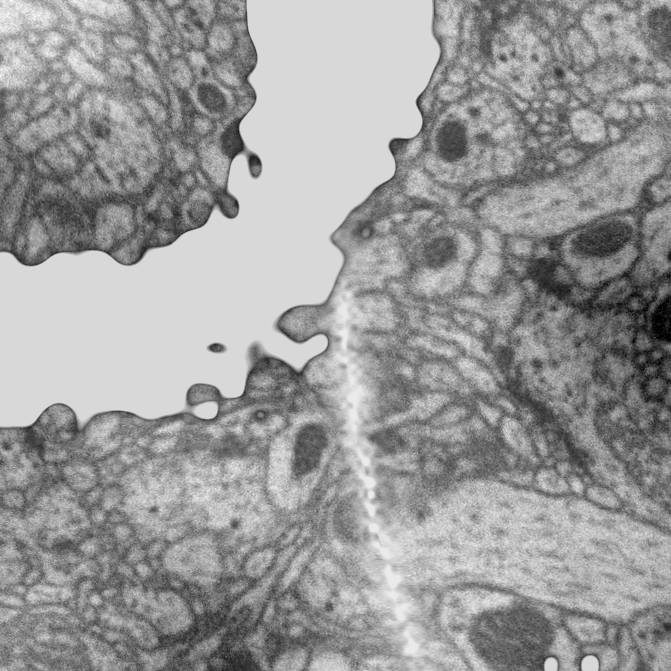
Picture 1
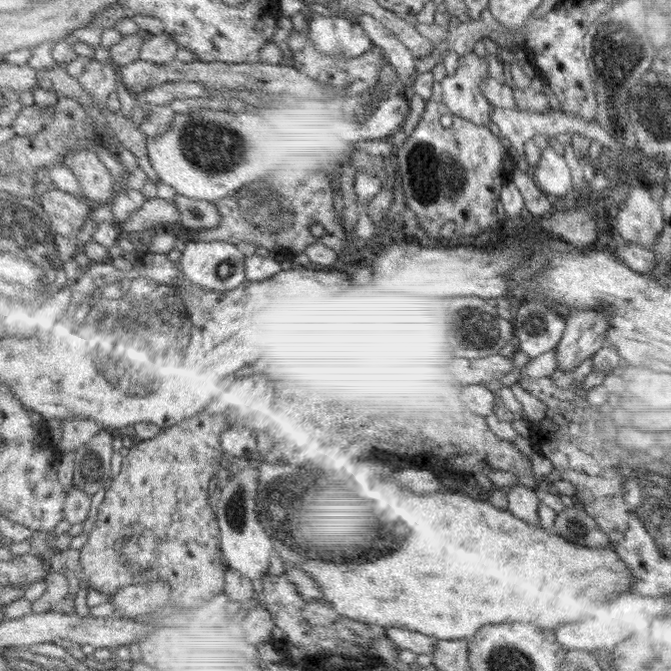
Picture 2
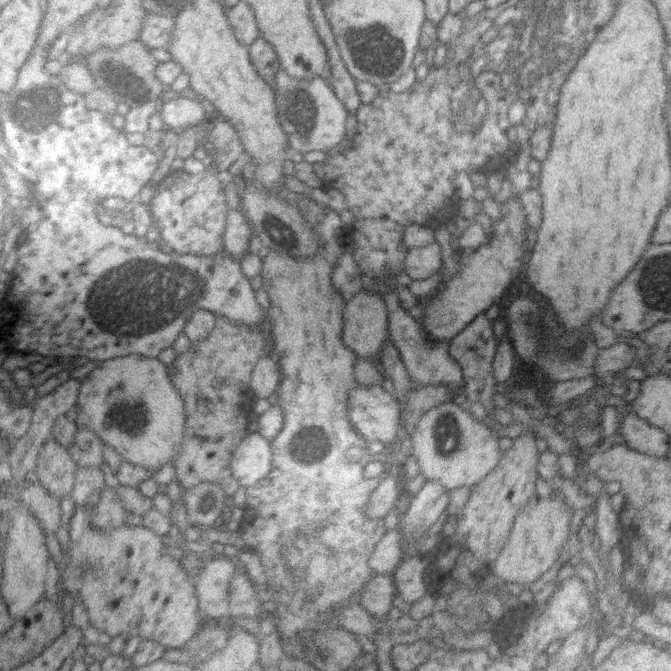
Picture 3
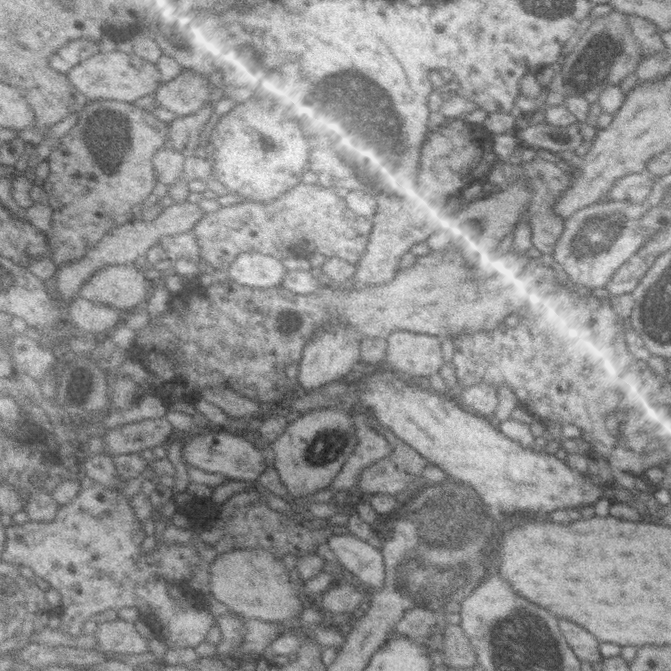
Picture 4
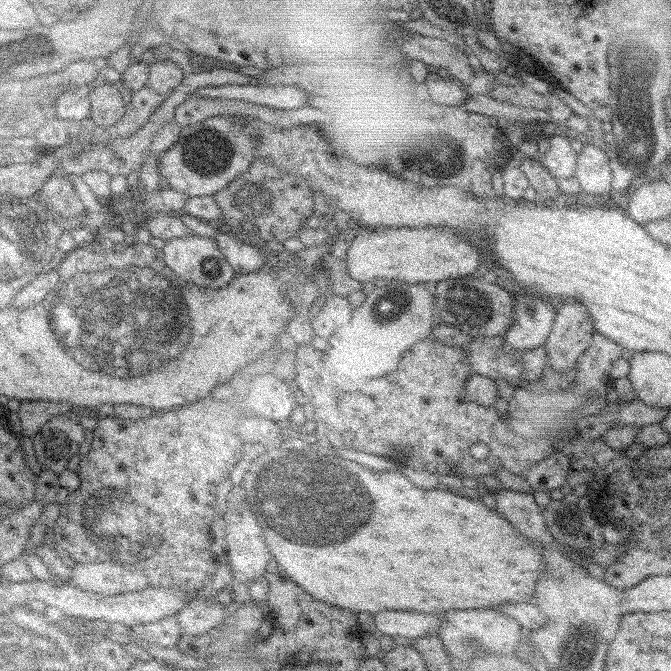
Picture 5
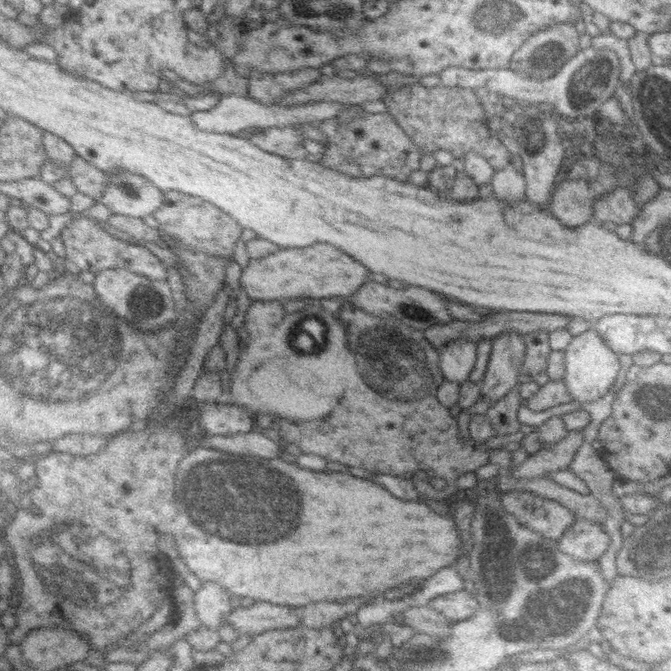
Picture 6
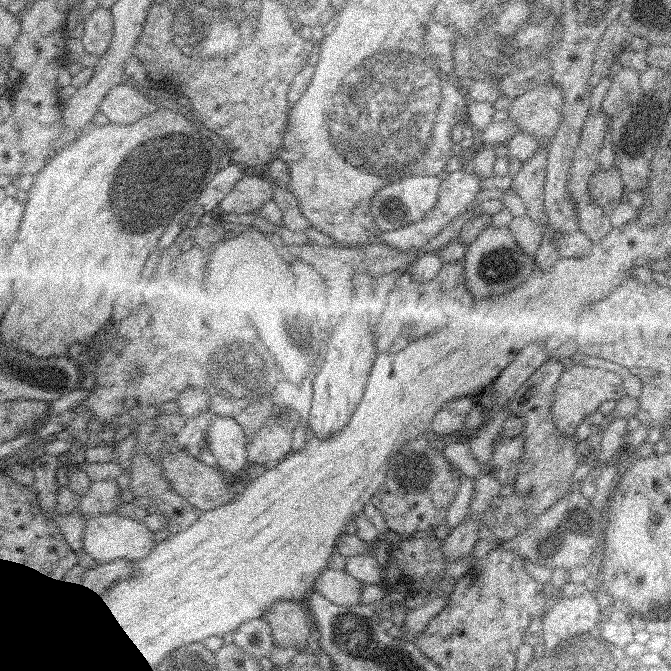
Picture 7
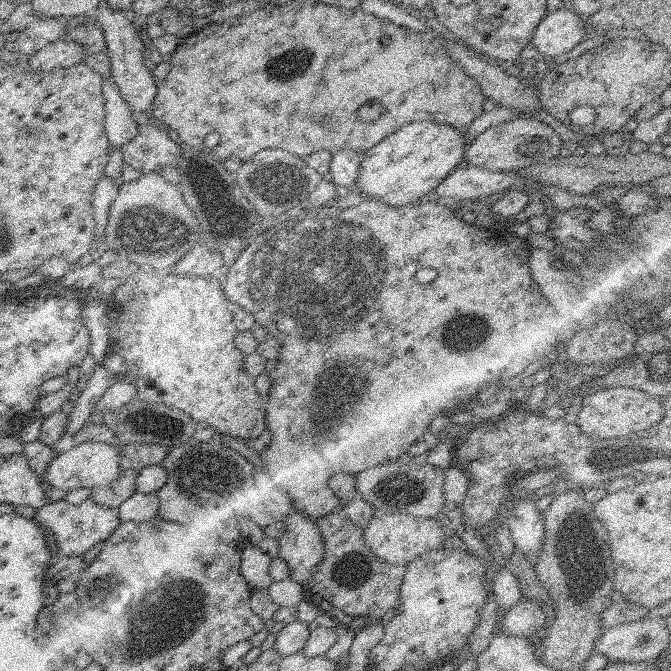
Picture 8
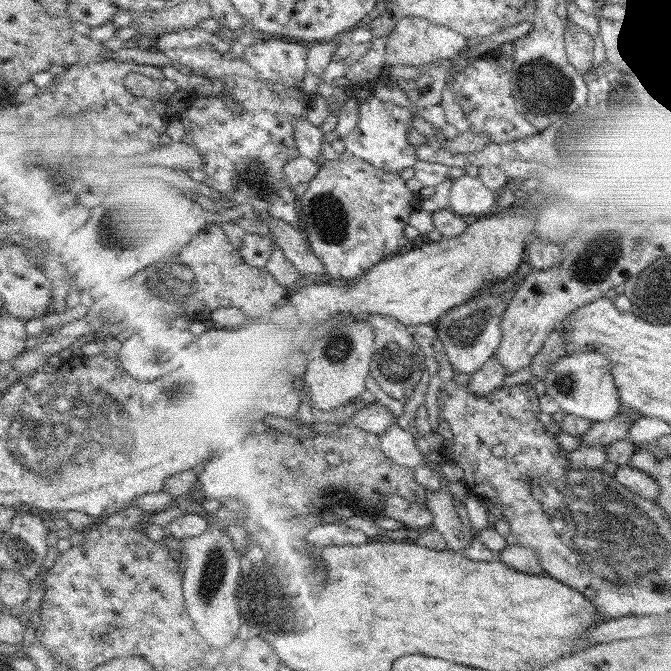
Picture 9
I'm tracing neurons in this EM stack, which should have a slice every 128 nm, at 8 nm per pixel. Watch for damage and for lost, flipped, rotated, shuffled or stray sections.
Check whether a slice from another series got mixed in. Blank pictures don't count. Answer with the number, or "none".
8

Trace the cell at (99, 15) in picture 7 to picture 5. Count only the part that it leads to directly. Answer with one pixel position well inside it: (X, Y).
(201, 617)

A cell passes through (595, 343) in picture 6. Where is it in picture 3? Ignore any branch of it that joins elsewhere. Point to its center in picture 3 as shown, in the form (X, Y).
(380, 32)

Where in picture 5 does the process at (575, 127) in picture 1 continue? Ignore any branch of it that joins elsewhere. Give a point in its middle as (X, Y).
(561, 161)

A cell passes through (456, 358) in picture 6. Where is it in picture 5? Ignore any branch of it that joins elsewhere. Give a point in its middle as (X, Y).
(536, 315)

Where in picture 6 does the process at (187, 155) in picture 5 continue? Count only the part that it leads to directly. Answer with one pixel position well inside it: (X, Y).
(134, 195)

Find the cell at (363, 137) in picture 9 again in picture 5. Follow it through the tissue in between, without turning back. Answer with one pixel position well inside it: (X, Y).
(450, 93)

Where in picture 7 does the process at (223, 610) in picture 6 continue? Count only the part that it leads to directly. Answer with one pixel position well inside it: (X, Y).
(122, 106)

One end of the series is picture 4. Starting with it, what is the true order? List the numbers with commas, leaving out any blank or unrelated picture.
4, 3, 1, 9, 2, 5, 7, 6

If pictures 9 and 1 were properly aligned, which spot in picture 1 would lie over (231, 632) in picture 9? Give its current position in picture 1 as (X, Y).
(291, 533)

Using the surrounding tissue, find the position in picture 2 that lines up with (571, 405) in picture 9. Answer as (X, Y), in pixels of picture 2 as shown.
(637, 386)

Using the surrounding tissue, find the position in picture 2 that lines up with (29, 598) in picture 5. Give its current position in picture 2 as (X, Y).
(47, 629)

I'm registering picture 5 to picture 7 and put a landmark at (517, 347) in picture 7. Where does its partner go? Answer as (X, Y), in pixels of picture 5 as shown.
(287, 112)

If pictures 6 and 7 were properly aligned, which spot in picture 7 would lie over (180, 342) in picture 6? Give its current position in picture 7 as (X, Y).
(330, 206)

